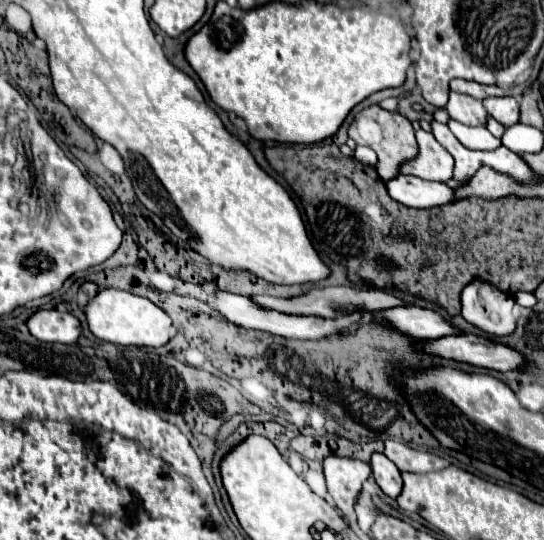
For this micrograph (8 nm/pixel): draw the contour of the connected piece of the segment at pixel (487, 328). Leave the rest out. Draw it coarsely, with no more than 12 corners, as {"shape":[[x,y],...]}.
{"shape":[[486,280],[462,290],[466,322],[514,332],[514,300]]}

